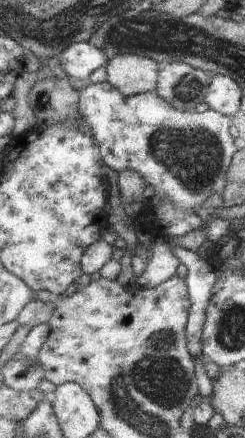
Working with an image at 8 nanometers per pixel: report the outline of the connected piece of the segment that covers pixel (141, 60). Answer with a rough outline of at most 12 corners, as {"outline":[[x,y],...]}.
{"outline":[[137,54],[109,61],[125,96],[156,92],[162,65]]}

